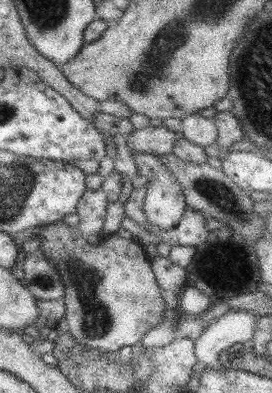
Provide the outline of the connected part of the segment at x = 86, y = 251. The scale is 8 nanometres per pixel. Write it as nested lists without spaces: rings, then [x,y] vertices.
[[[62,221],[42,227],[44,228],[38,230],[34,237],[39,238],[42,253],[60,271],[62,283],[66,287],[66,294],[62,298],[66,307],[63,322],[72,338],[99,352],[114,353],[123,346],[136,345],[151,328],[158,326],[163,320],[169,302],[162,298],[160,288],[163,285],[157,282],[151,258],[144,252],[140,241],[126,239],[114,233],[103,238],[97,245],[89,244],[79,234],[78,228],[71,228]]]

